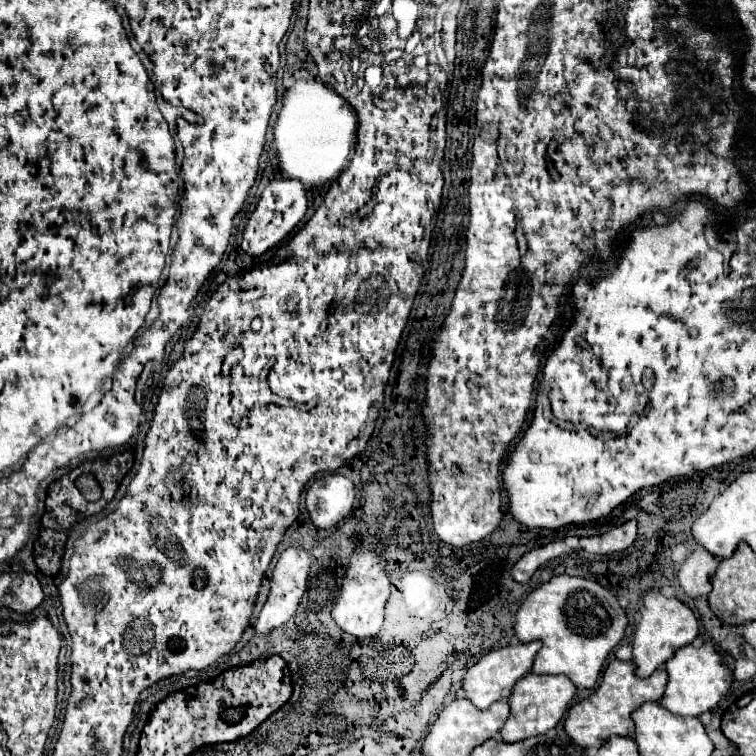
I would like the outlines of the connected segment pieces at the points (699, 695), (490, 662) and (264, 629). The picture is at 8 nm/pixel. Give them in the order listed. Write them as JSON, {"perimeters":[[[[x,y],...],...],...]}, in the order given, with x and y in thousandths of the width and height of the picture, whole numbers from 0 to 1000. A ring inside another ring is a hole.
{"perimeters":[[[[911,852],[898,857],[893,868],[880,878],[880,886],[885,892],[885,905],[880,921],[874,923],[874,934],[896,947],[925,947],[946,937],[970,905],[970,889],[962,884],[956,868],[946,860],[943,852]]],[[[708,847],[700,852],[684,852],[684,854],[668,854],[668,857],[655,857],[647,865],[642,865],[631,878],[626,878],[612,899],[612,913],[615,913],[615,923],[620,923],[631,937],[647,937],[652,929],[668,926],[673,923],[681,902],[687,897],[692,897],[702,881],[705,873],[710,868],[710,862],[716,860],[718,849]]],[[[380,725],[366,746],[364,746],[364,754],[361,754],[361,765],[358,765],[358,786],[356,786],[356,794],[351,796],[340,823],[337,823],[337,833],[345,844],[351,844],[361,831],[382,823],[393,804],[396,804],[396,796],[401,791],[401,786],[406,783],[406,765],[409,765],[409,754],[411,754],[411,735],[401,728],[401,725]]]]}

